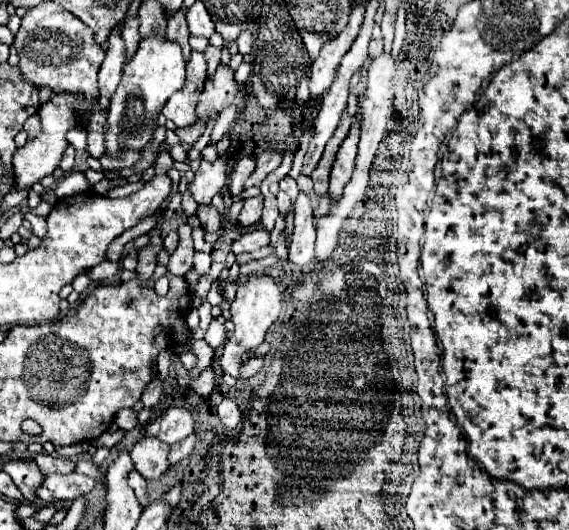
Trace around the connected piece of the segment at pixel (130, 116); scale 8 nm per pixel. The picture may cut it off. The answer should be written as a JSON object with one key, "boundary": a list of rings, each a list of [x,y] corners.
{"boundary":[[[154,34],[140,40],[136,54],[126,62],[122,80],[112,94],[110,100],[110,112],[106,122],[106,140],[112,140],[114,148],[144,148],[146,142],[152,140],[154,132],[154,120],[158,118],[158,112],[166,104],[166,100],[182,88],[186,78],[184,70],[184,58],[180,52],[178,42],[172,42],[168,38],[158,38]]]}

